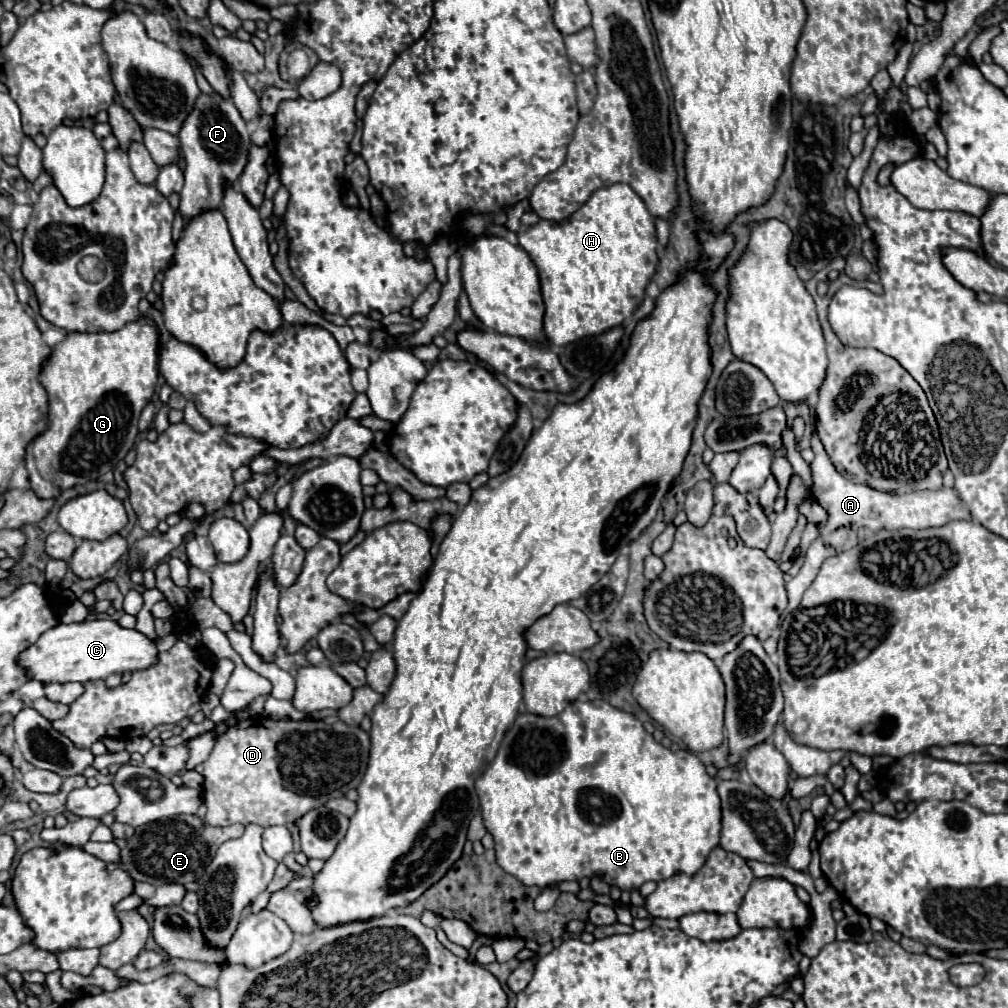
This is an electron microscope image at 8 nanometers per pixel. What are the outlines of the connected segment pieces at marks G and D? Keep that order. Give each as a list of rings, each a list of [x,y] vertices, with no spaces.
[[[132,321],[114,333],[68,333],[46,361],[40,383],[48,393],[48,429],[26,449],[30,489],[40,499],[56,499],[62,491],[86,485],[112,471],[134,447],[138,417],[154,393],[158,379],[158,329],[152,321]]]
[[[246,719],[218,735],[216,745],[204,765],[204,803],[208,807],[206,823],[224,827],[232,823],[258,823],[262,827],[282,825],[284,821],[298,821],[312,809],[326,805],[330,799],[344,797],[350,789],[356,789],[368,767],[370,735],[360,727],[336,721],[332,725],[302,719],[302,721],[274,721]]]

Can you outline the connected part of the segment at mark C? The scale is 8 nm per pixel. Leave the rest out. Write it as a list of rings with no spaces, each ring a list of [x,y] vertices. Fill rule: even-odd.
[[[92,619],[82,623],[58,623],[42,633],[34,645],[18,655],[18,665],[26,671],[28,679],[40,683],[68,683],[68,681],[94,681],[106,679],[110,673],[140,671],[156,663],[158,651],[154,641],[134,629],[122,629],[112,619]]]

